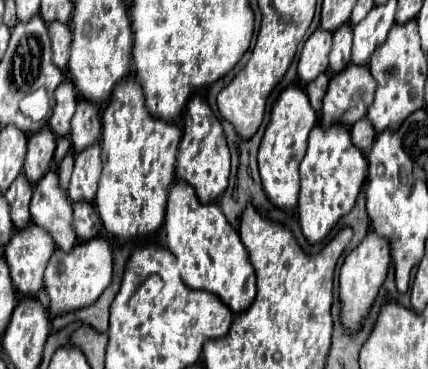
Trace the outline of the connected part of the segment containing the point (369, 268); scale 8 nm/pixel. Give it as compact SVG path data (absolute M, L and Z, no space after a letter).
M368 232L366 238L344 258L344 264L340 268L340 300L344 306L342 320L344 320L346 328L350 328L350 330L360 328L360 320L366 318L368 308L372 306L372 302L386 278L388 266L390 266L390 244L376 232Z

